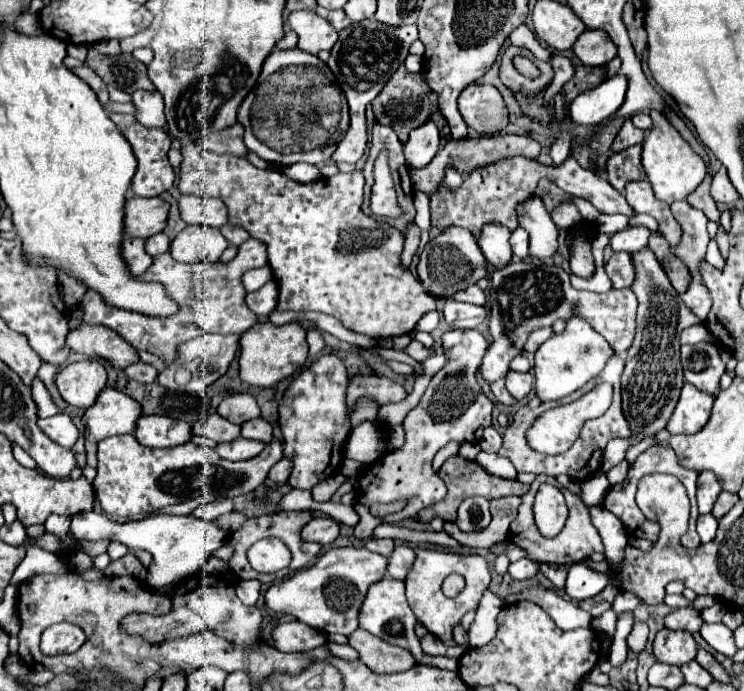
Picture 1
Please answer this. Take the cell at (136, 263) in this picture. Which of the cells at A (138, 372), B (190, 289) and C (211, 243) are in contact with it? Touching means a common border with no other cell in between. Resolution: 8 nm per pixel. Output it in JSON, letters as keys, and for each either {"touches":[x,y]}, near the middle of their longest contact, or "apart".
{"A":"apart","B":{"touches":[148,268]},"C":"apart"}

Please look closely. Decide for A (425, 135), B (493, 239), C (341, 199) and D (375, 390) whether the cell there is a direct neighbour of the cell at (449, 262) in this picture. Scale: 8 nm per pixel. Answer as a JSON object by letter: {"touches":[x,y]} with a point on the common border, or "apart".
{"A":"apart","B":{"touches":[481,251]},"C":{"touches":[425,289]},"D":"apart"}

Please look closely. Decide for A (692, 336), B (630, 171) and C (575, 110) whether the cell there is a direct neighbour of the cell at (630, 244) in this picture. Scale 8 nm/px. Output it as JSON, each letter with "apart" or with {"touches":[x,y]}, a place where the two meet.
{"A":"apart","B":"apart","C":"apart"}

